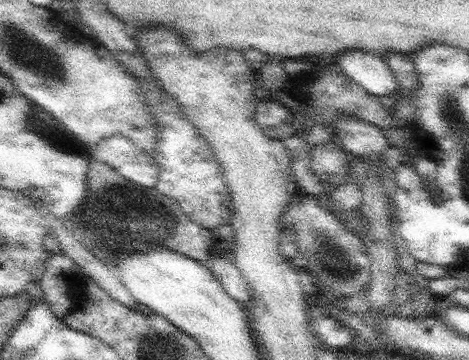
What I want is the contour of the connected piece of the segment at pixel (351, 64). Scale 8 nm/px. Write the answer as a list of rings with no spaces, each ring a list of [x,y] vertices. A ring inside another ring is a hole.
[[[354,48],[338,54],[336,61],[346,75],[372,95],[389,96],[402,90],[390,63],[380,54]]]

